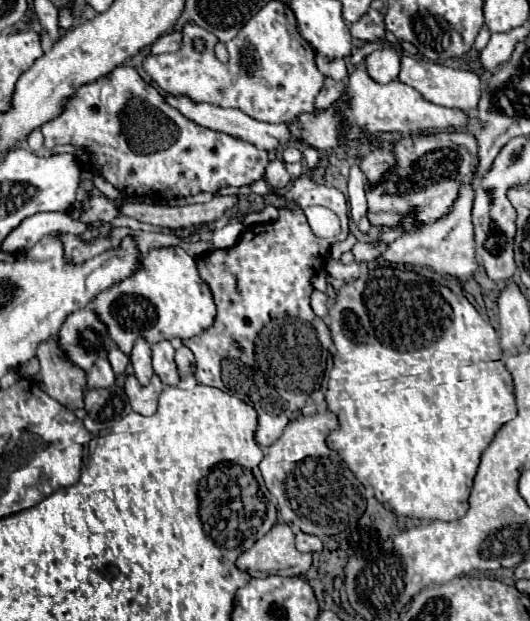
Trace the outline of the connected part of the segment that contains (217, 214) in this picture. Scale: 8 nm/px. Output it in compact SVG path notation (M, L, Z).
M216 195L210 203L204 205L184 205L184 207L168 207L168 205L144 205L144 203L118 203L118 211L126 217L138 219L140 223L160 225L160 227L190 227L212 223L224 215L224 211L238 205L238 195Z

